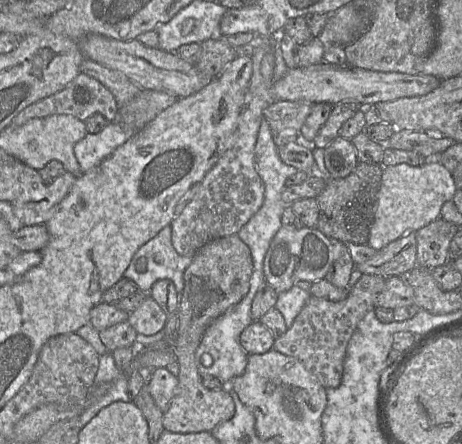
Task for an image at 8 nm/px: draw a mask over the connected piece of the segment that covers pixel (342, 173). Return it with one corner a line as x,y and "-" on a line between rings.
338,135
325,149
324,162
331,178
345,178
357,166
358,158
351,139

